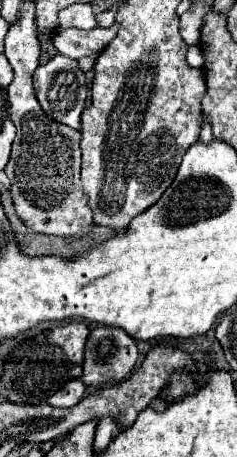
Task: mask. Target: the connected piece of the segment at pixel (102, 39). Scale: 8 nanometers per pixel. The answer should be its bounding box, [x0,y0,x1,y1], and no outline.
[53,23,119,59]

